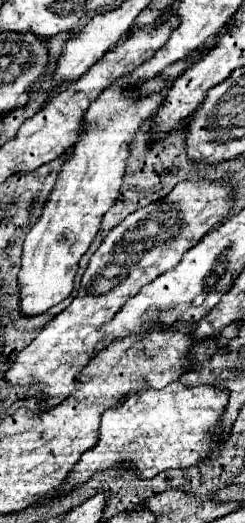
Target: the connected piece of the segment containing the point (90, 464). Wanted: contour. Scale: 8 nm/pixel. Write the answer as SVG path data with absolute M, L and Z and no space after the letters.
M180 380L164 386L162 390L148 388L144 392L132 394L118 408L110 408L110 410L104 412L102 424L100 424L100 440L98 440L96 448L84 452L82 460L68 474L68 480L58 488L58 496L70 494L76 486L88 482L94 474L98 474L102 470L110 470L110 468L128 466L140 478L154 478L156 474L160 474L164 470L170 470L170 468L190 468L190 466L202 462L208 456L208 452L212 452L212 448L218 444L212 438L216 436L218 420L224 414L226 402L228 402L228 392L226 390L218 390L214 386L190 388L190 386L180 384Z

